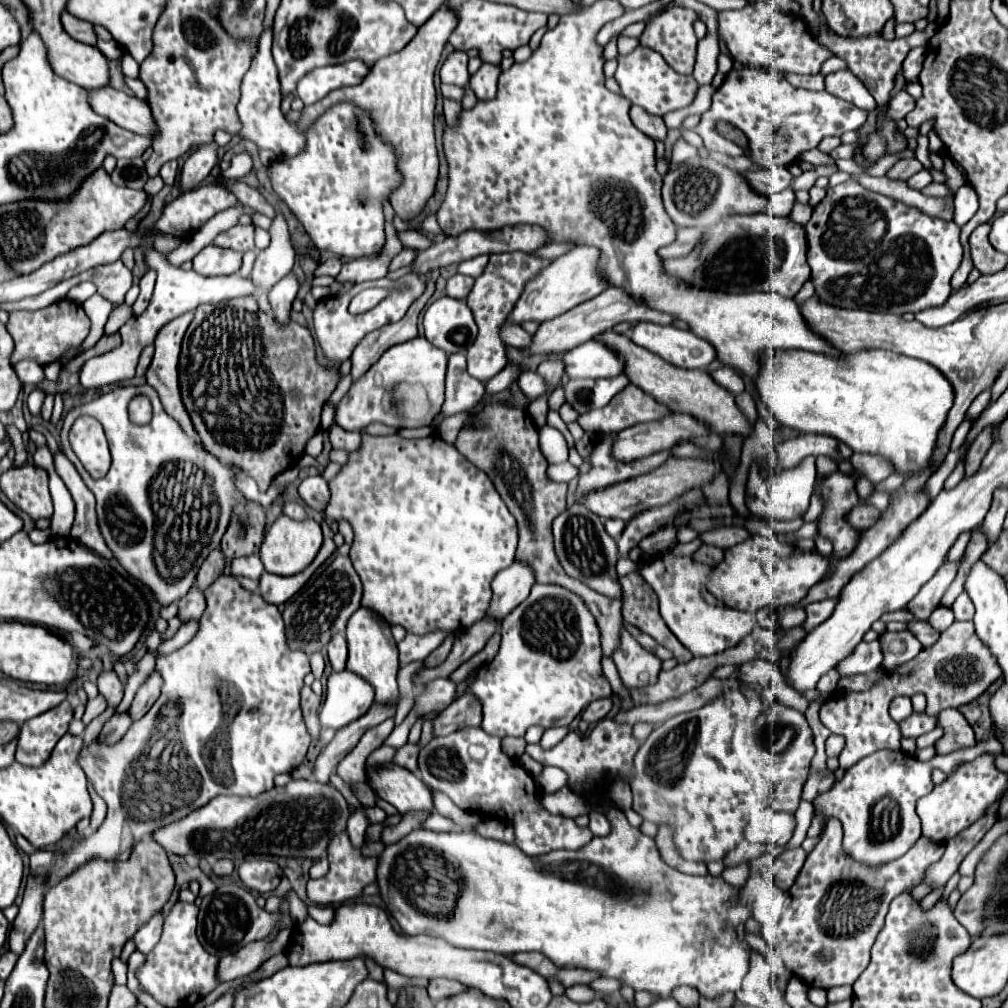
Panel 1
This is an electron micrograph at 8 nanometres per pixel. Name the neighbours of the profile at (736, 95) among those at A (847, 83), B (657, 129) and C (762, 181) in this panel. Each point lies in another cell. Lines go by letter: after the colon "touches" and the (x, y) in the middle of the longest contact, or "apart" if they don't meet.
A: touches (834, 95)
B: apart
C: touches (770, 167)

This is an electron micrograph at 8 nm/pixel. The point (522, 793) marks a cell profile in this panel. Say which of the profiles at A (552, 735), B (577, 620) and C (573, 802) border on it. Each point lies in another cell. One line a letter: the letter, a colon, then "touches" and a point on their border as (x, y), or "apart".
A: apart
B: touches (490, 733)
C: touches (552, 812)

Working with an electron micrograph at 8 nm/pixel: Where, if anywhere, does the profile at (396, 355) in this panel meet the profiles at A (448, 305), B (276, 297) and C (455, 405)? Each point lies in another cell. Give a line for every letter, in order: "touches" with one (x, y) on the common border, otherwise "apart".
A: touches (436, 345)
B: apart
C: touches (444, 383)

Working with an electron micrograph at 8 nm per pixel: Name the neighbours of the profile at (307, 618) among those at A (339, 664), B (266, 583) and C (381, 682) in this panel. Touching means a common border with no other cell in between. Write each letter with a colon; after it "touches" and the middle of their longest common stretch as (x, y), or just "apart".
A: touches (332, 637)
B: touches (293, 597)
C: touches (349, 618)

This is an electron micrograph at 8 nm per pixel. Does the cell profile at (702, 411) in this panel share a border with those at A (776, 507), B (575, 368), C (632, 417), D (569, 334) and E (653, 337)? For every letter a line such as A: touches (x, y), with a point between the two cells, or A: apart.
A: apart
B: touches (614, 350)
C: touches (650, 395)
D: touches (603, 332)
E: touches (661, 356)

